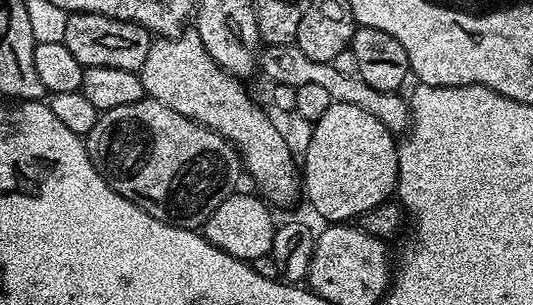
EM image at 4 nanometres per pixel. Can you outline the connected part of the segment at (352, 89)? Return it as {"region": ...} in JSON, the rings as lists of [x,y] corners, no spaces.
{"region":[[[298,44],[292,45],[268,45],[260,53],[260,69],[266,72],[273,84],[288,83],[288,87],[299,89],[304,83],[316,83],[319,87],[328,90],[331,102],[352,103],[360,107],[360,111],[368,111],[368,115],[376,115],[395,135],[402,135],[410,128],[410,103],[401,92],[385,93],[376,91],[376,87],[368,87],[360,76],[344,75],[336,71],[336,67],[329,61],[317,61],[308,59],[304,51],[300,51]]]}

